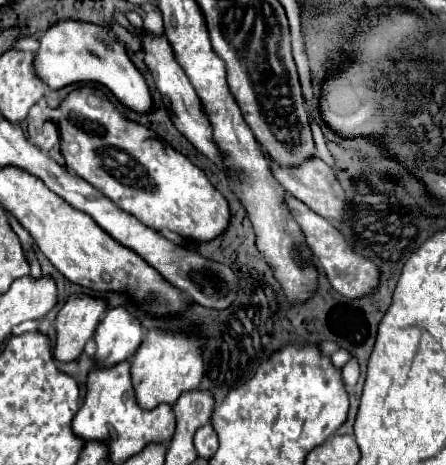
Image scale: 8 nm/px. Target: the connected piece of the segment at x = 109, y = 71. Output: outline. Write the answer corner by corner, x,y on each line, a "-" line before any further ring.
64,19
50,25
46,33
38,39
38,51
34,53
32,65
36,75
50,89
62,89
64,85
80,81
98,81
106,85
130,109
148,111
152,105
148,85
140,75
140,71
130,61
126,47
120,45
120,41
114,39
110,31
102,25
74,19

